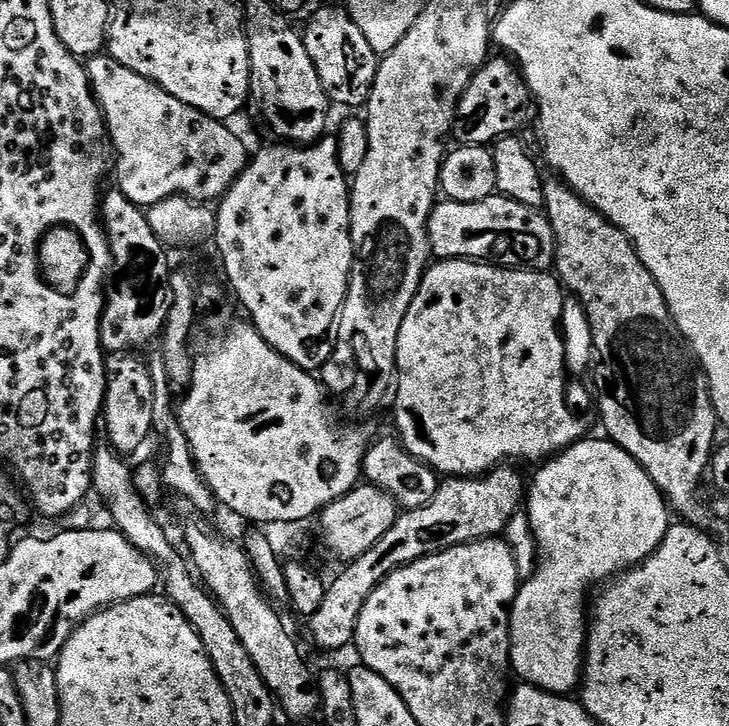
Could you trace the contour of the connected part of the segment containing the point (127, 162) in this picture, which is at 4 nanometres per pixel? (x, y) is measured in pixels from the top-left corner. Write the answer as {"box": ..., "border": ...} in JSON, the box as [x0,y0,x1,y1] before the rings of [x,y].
{"box":[86,54,250,208],"border":[[[97,54],[87,61],[86,67],[88,83],[104,112],[108,136],[112,140],[114,164],[118,166],[117,187],[136,205],[149,208],[172,196],[186,196],[197,202],[219,201],[232,187],[232,181],[248,167],[250,151],[228,129],[225,121],[210,118],[202,110],[174,98],[174,94],[142,78],[142,74],[134,74],[134,70],[122,66],[110,55]]]}

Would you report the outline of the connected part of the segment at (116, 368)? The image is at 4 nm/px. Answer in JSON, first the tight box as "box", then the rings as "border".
{"box":[102,350,154,458],"border":[[[125,350],[111,353],[106,360],[108,385],[104,391],[102,432],[108,435],[107,443],[110,447],[125,458],[131,457],[131,452],[138,451],[147,442],[148,436],[153,435],[154,385],[147,363],[136,356],[139,355]]]}

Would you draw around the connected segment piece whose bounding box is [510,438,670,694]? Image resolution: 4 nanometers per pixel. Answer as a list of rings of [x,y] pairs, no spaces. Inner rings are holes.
[[[581,438],[575,444],[569,446],[569,448],[565,448],[563,452],[543,461],[537,468],[540,469],[537,470],[536,477],[530,480],[526,488],[526,515],[528,524],[532,528],[532,539],[536,541],[538,563],[535,565],[531,575],[521,583],[516,593],[516,601],[513,602],[510,609],[510,619],[512,621],[510,668],[515,675],[516,672],[520,675],[519,679],[523,683],[532,684],[535,688],[541,688],[547,692],[568,694],[577,687],[582,678],[584,650],[586,647],[586,604],[584,608],[584,595],[587,594],[588,587],[591,584],[598,583],[599,580],[605,579],[604,581],[607,581],[617,574],[623,574],[628,569],[635,568],[636,565],[641,564],[648,556],[651,556],[655,552],[656,547],[664,541],[668,533],[670,527],[670,519],[668,520],[670,505],[664,499],[664,494],[660,491],[660,487],[650,478],[650,474],[646,474],[644,467],[629,452],[622,450],[613,440],[607,438],[601,438],[601,440]]]

